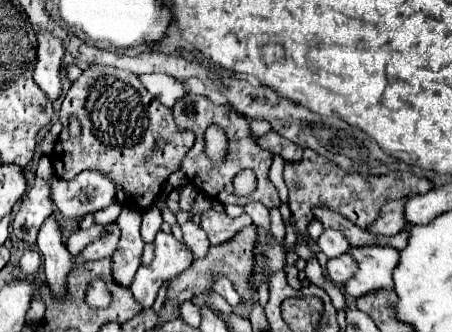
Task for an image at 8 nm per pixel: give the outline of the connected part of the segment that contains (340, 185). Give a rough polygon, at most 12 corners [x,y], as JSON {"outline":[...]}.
{"outline":[[305,150],[283,172],[301,236],[313,206],[359,228],[381,204],[425,194],[431,182],[359,176]]}

